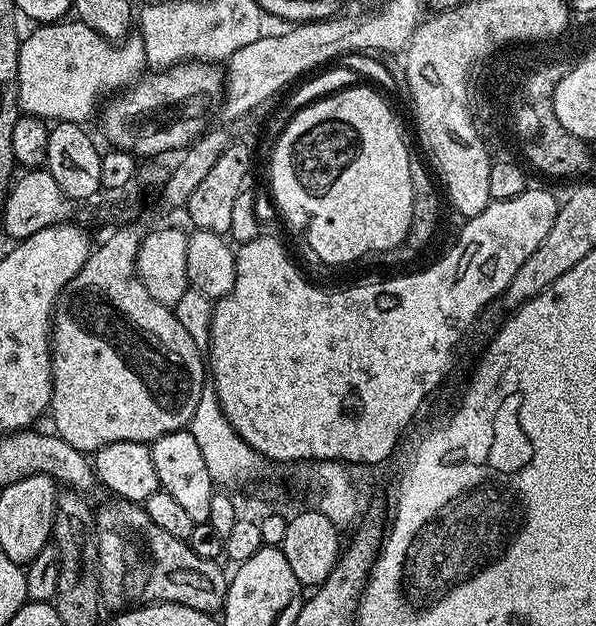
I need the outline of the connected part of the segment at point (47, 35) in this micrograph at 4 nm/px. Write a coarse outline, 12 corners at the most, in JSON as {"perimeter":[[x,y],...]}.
{"perimeter":[[75,19],[20,42],[20,107],[88,123],[140,80],[139,35]]}

